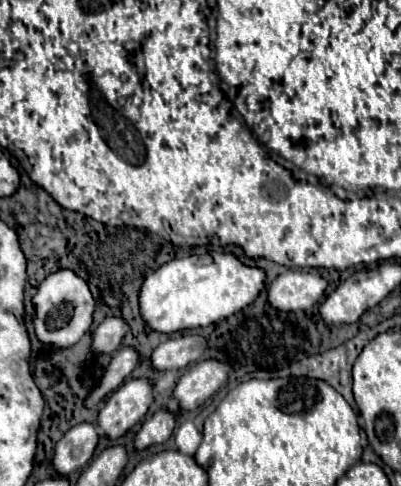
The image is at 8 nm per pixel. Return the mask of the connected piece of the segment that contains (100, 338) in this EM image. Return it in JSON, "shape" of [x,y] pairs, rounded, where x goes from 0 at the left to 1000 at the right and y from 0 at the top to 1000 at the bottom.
{"shape":[[[267,652],[232,685],[232,718],[247,726],[287,722],[317,689],[317,660],[297,652]]]}

